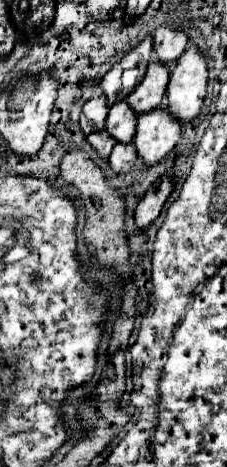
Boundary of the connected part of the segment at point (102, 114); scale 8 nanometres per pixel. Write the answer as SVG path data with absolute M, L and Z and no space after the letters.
M99 94L97 98L87 100L87 104L83 106L83 112L81 112L81 120L79 120L81 132L85 136L89 136L93 132L105 130L107 112L109 112L109 108L105 108L105 96L103 94Z

